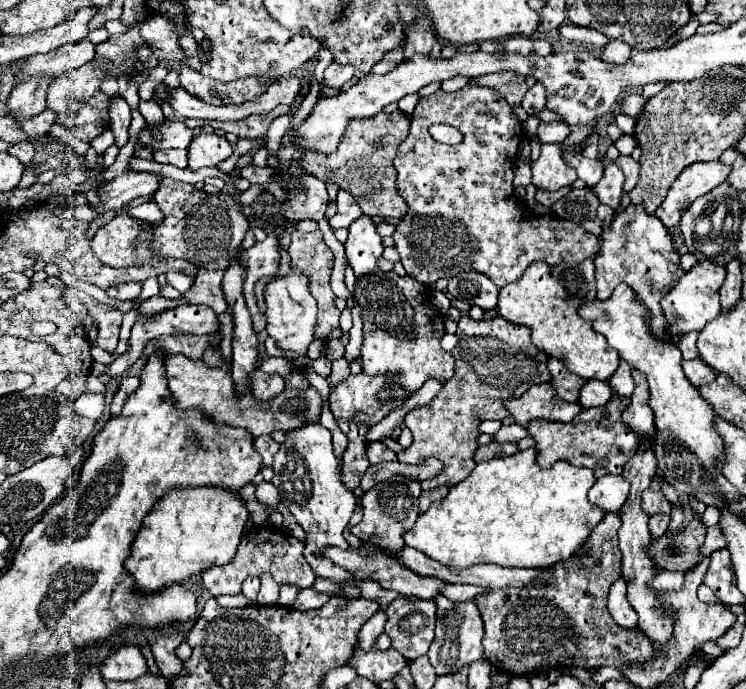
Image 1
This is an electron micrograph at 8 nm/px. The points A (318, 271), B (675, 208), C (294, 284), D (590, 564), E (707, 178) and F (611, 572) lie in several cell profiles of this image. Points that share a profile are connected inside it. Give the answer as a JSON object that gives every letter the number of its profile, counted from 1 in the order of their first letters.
{"A":1,"B":2,"C":3,"D":4,"E":2,"F":4}

